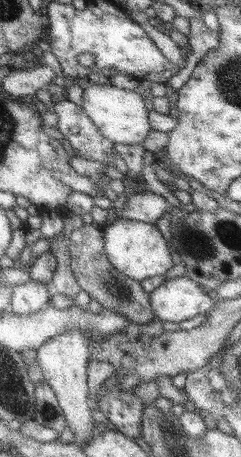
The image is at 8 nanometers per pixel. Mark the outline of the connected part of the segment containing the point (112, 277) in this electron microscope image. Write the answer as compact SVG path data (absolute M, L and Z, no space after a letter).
M95 224L84 225L74 230L68 239L70 268L75 273L80 289L87 292L91 300L99 303L104 309L122 315L137 327L151 323L155 319L156 315L150 307L150 295L142 289L141 282L125 277L126 275L115 269L107 259L102 228Z

